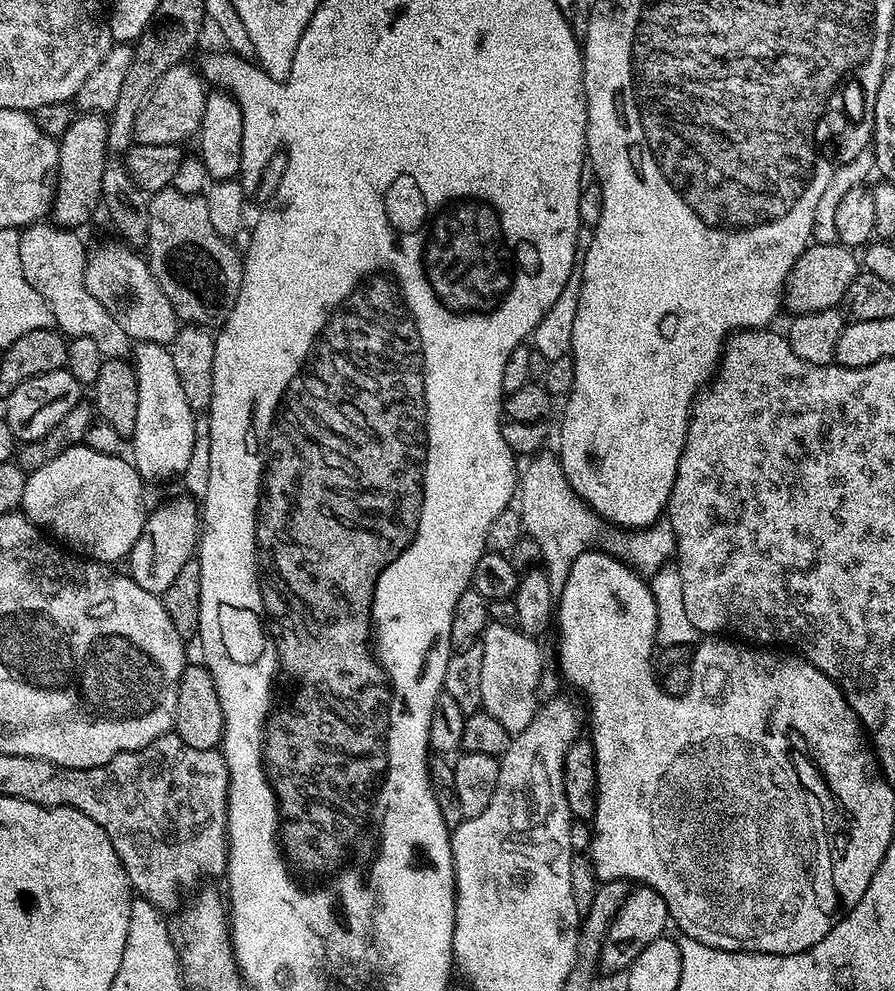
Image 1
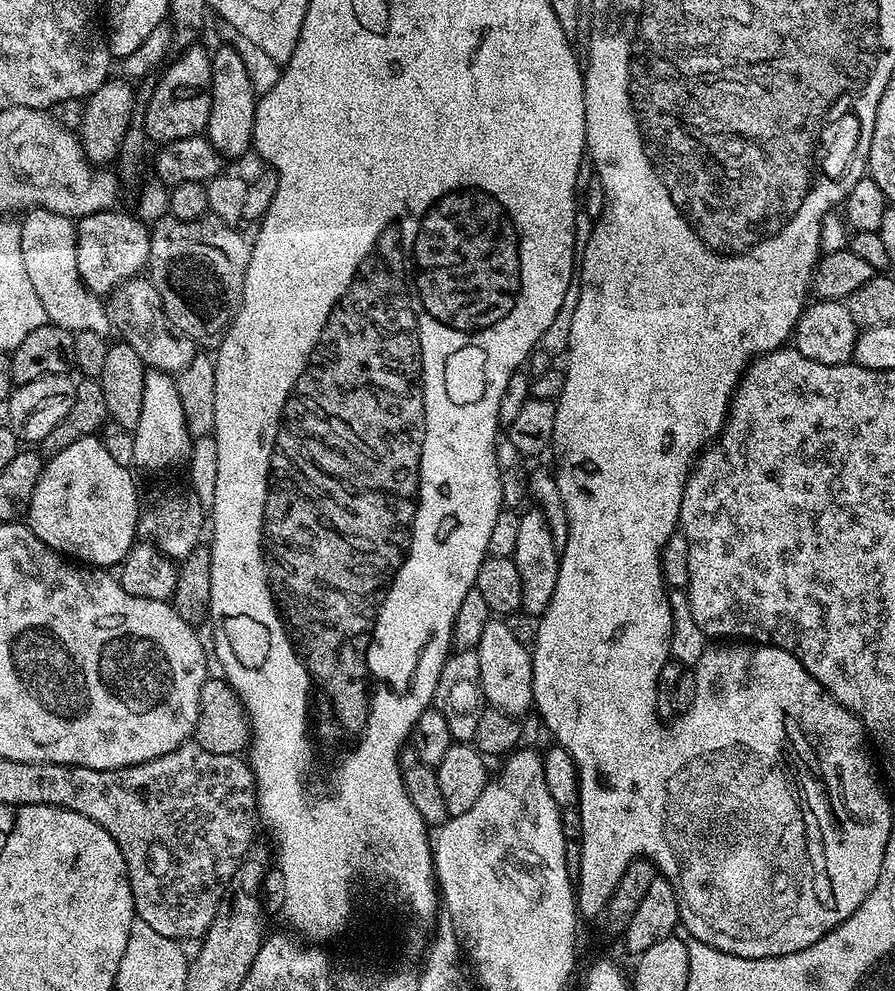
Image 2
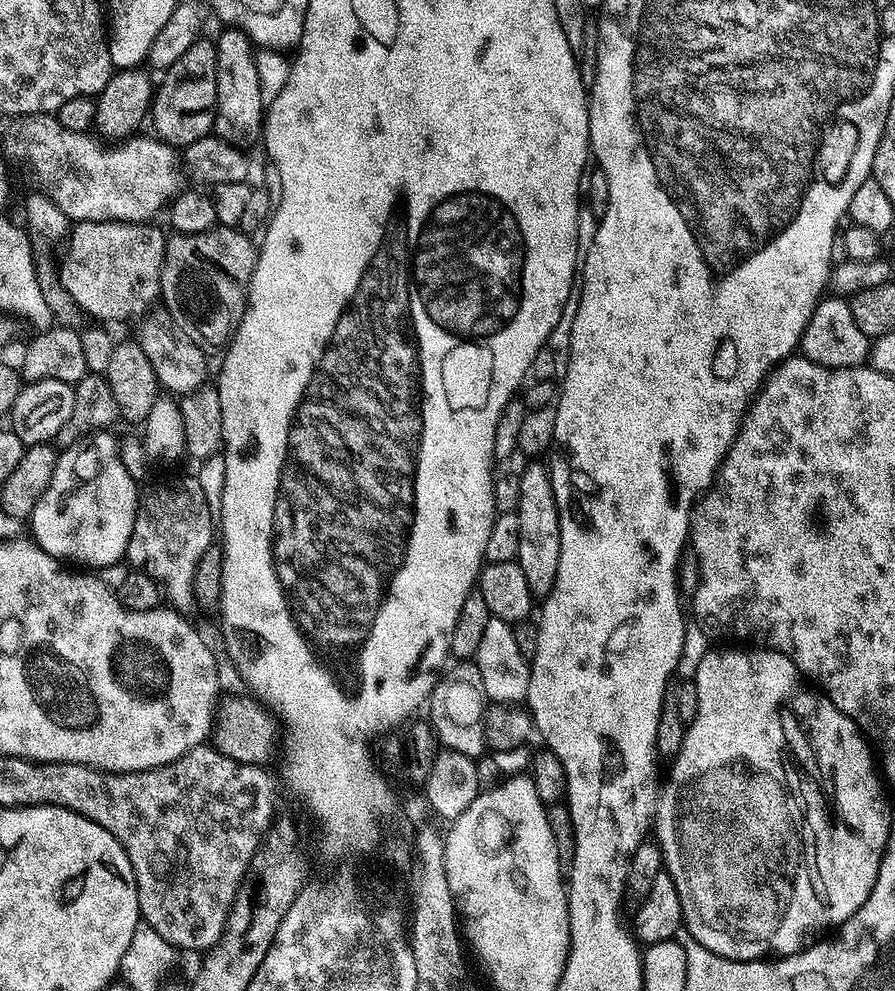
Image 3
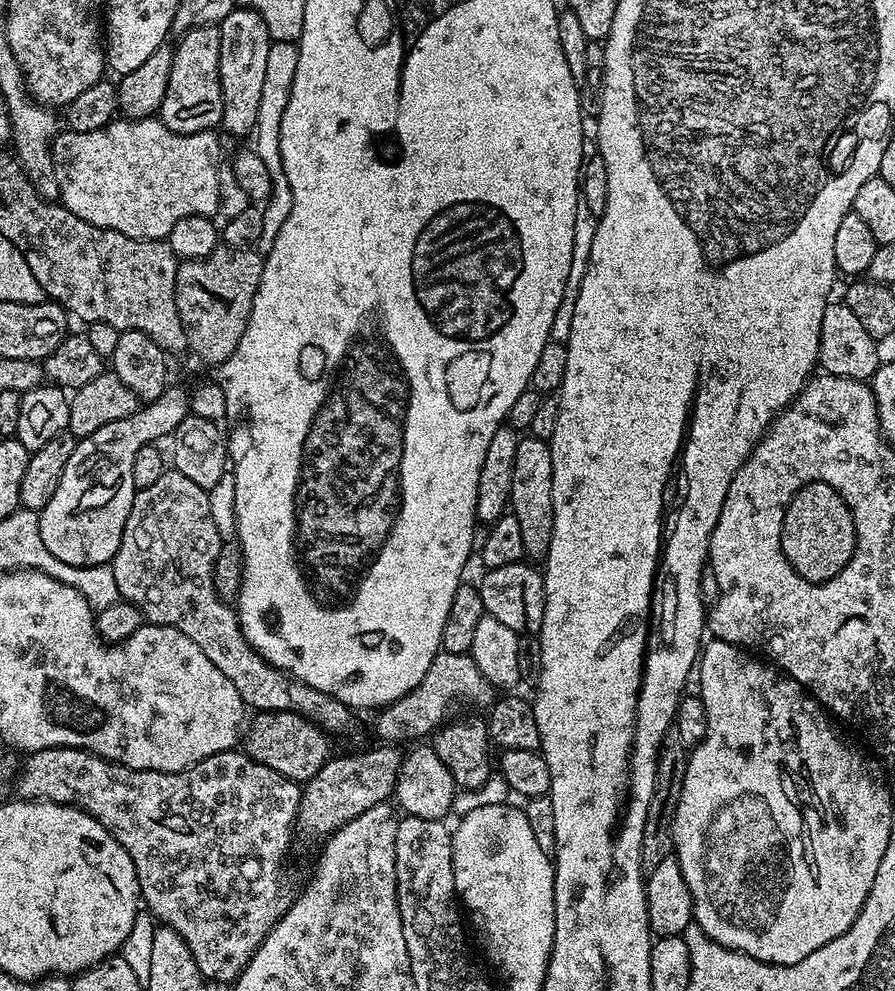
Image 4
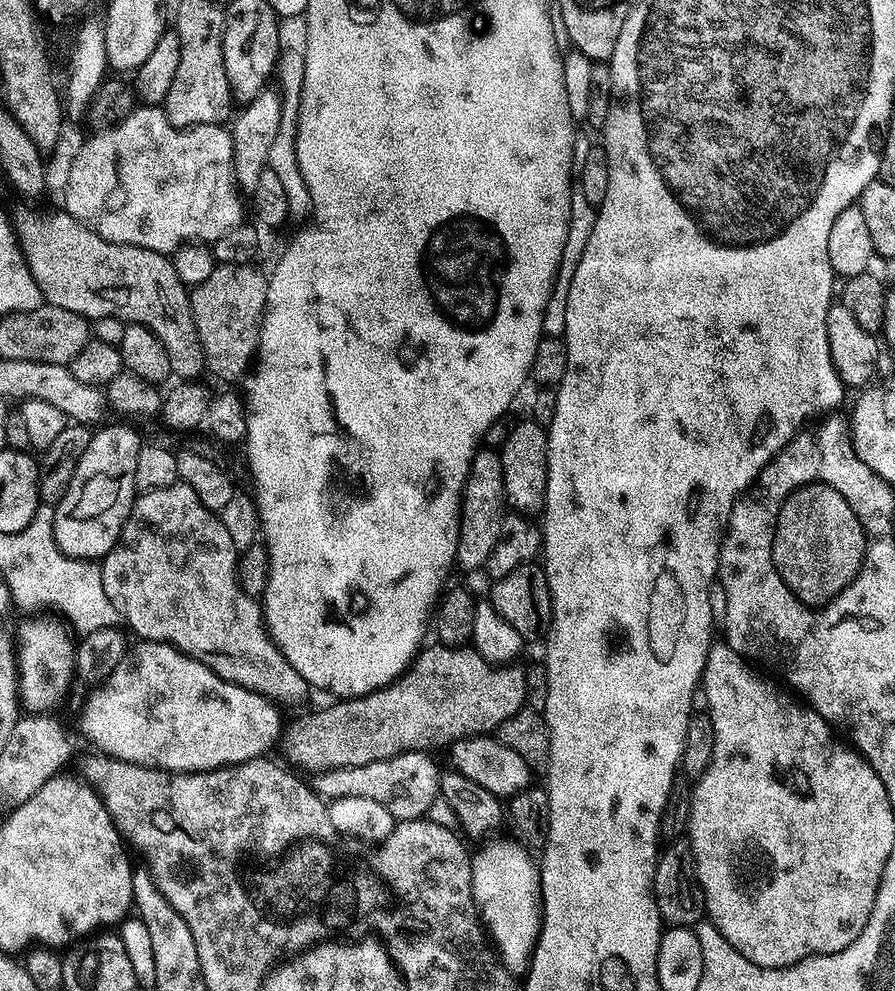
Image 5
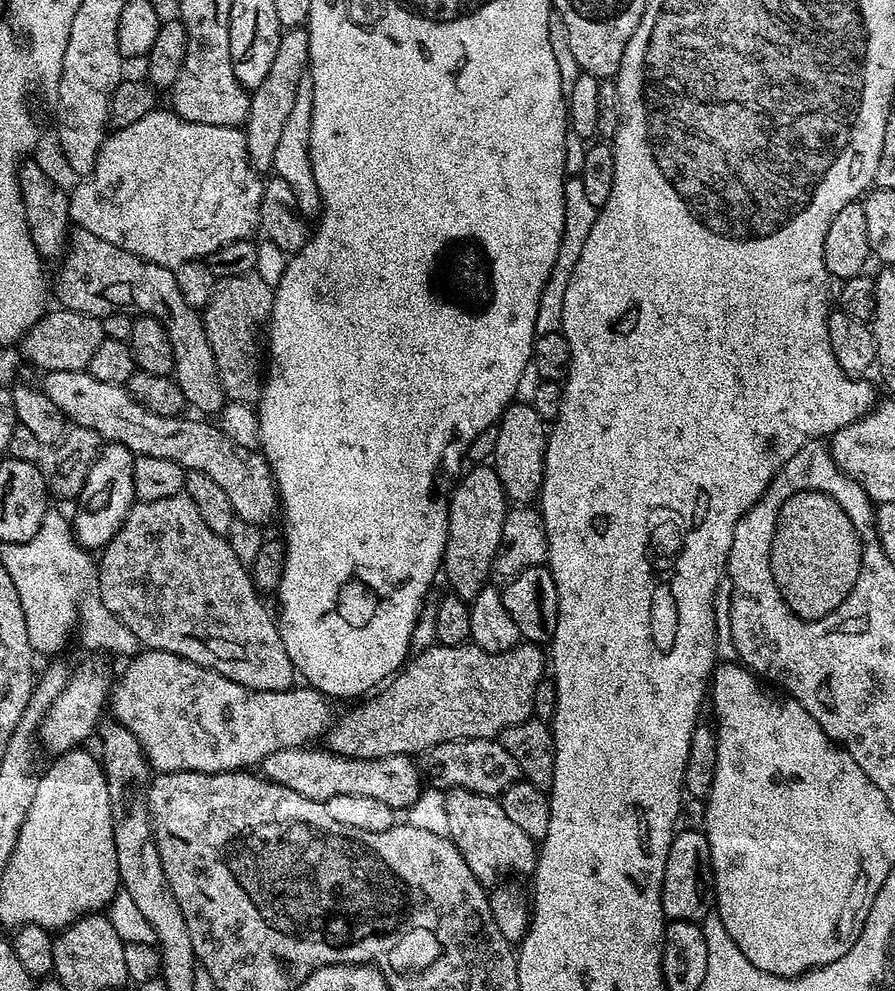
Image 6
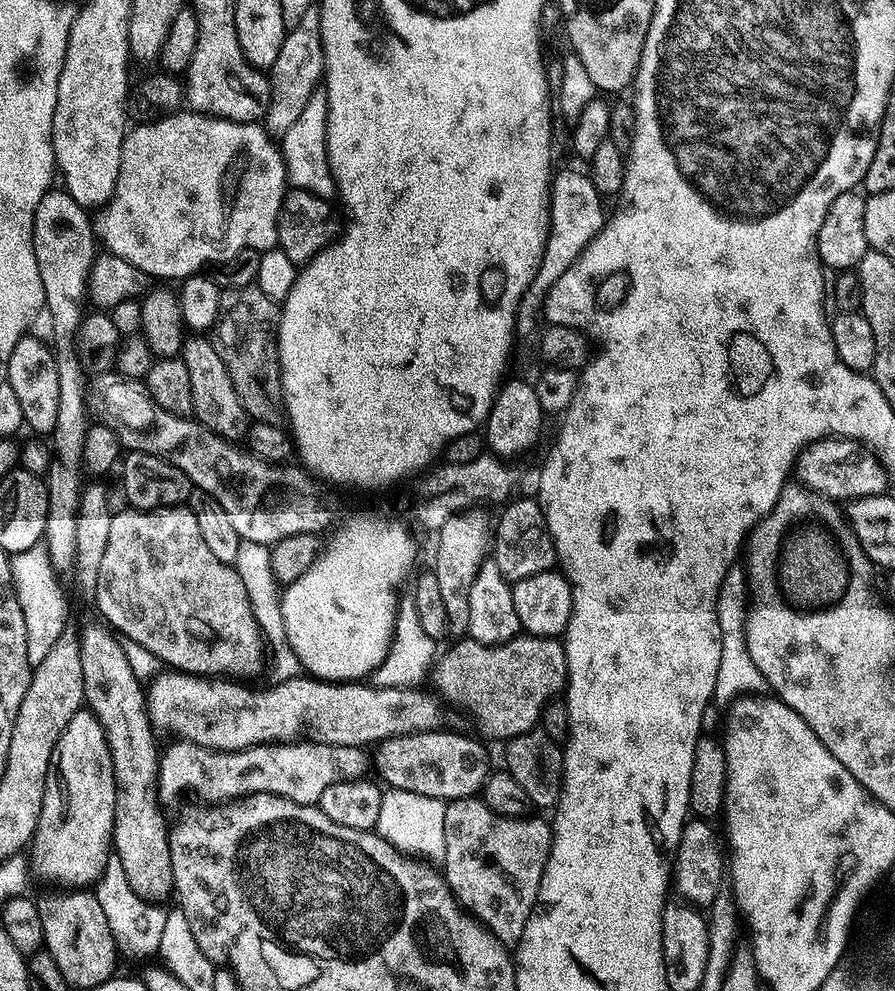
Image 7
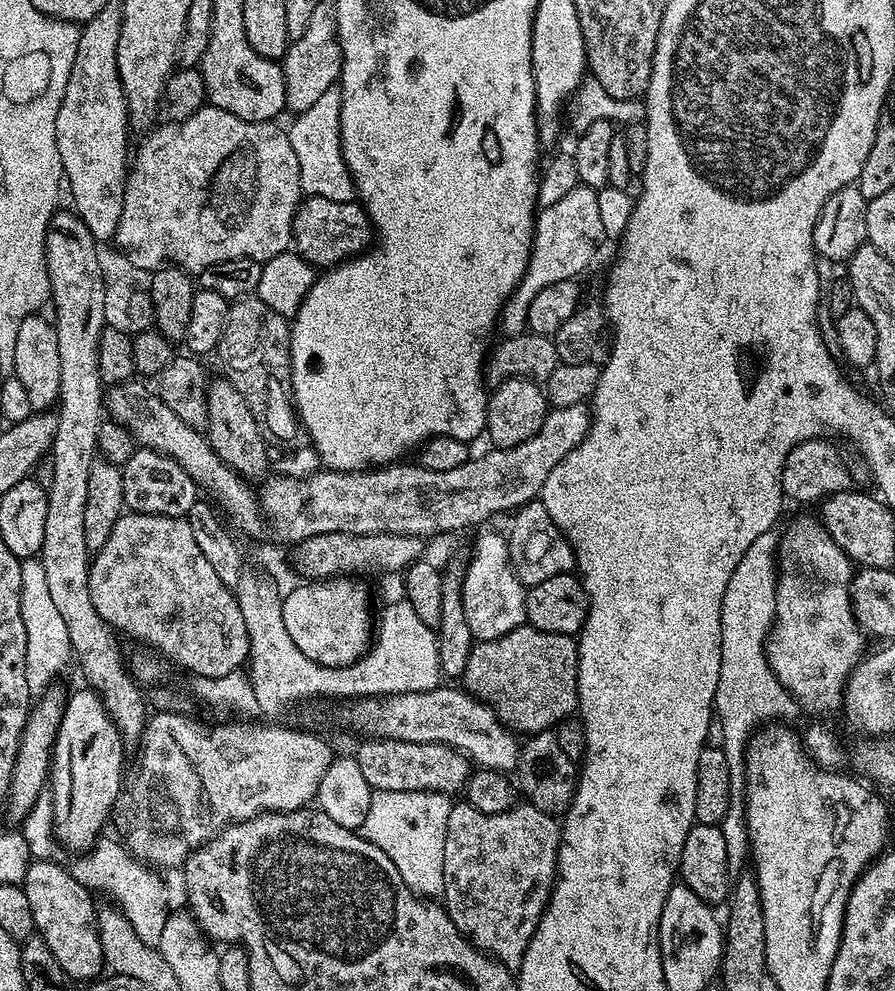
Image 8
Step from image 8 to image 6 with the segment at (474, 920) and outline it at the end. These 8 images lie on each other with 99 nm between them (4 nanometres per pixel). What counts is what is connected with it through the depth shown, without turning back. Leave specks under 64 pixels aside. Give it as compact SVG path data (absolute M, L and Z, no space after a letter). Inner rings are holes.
M458 787L447 789L444 798L449 827L447 837L454 842L466 860L466 866L480 884L499 885L503 881L500 879L511 872L535 873L537 841L532 840L526 830L521 830L516 823L510 822L510 817L502 811L499 799Z

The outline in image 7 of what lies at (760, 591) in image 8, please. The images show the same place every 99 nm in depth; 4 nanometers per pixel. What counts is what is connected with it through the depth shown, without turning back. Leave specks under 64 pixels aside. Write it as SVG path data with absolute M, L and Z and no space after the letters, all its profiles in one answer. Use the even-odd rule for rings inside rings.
M733 566L726 574L726 578L722 578L722 586L718 590L718 602L716 603L718 626L722 630L722 658L718 662L718 674L712 695L715 703L720 706L731 705L733 700L745 694L763 693L766 688L758 666L754 666L754 662L750 662L750 654L746 650L744 620L748 616L749 603L745 569Z

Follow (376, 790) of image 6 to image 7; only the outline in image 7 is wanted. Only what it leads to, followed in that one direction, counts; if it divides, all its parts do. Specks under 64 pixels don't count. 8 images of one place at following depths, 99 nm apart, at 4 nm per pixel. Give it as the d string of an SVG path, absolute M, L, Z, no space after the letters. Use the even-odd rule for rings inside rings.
M256 744L233 752L223 761L226 774L217 778L217 789L225 792L225 797L239 798L253 796L259 792L269 792L275 796L285 796L299 804L319 805L322 794L328 786L340 781L359 781L370 772L370 756L364 748L338 746L337 744Z

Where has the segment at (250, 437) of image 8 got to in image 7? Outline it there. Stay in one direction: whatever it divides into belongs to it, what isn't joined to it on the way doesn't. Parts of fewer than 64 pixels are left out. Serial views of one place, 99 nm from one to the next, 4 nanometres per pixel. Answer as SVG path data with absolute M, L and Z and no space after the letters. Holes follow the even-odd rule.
M204 334L189 335L184 341L182 359L186 370L190 370L190 390L194 394L192 416L224 440L239 441L239 436L241 439L248 431L250 417L245 412L242 402L238 398L238 390L234 390L234 382L230 382L230 374L226 374L226 362L222 362L215 343Z

